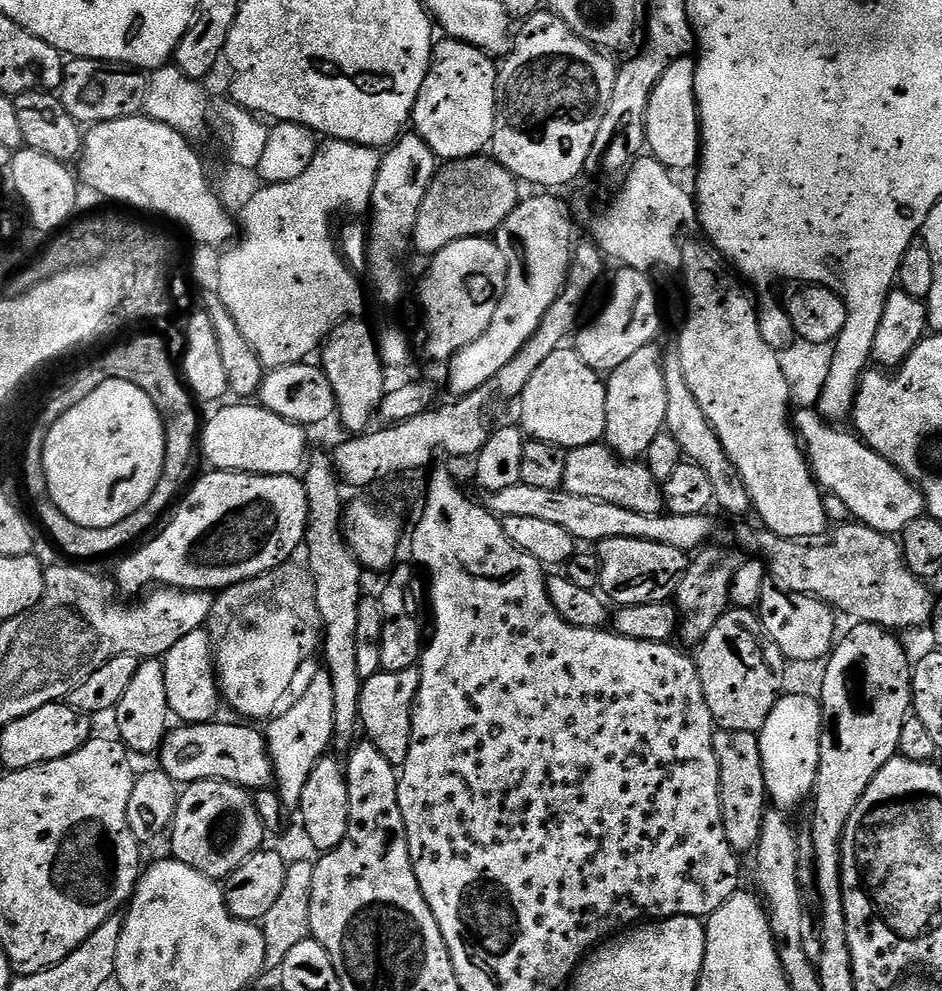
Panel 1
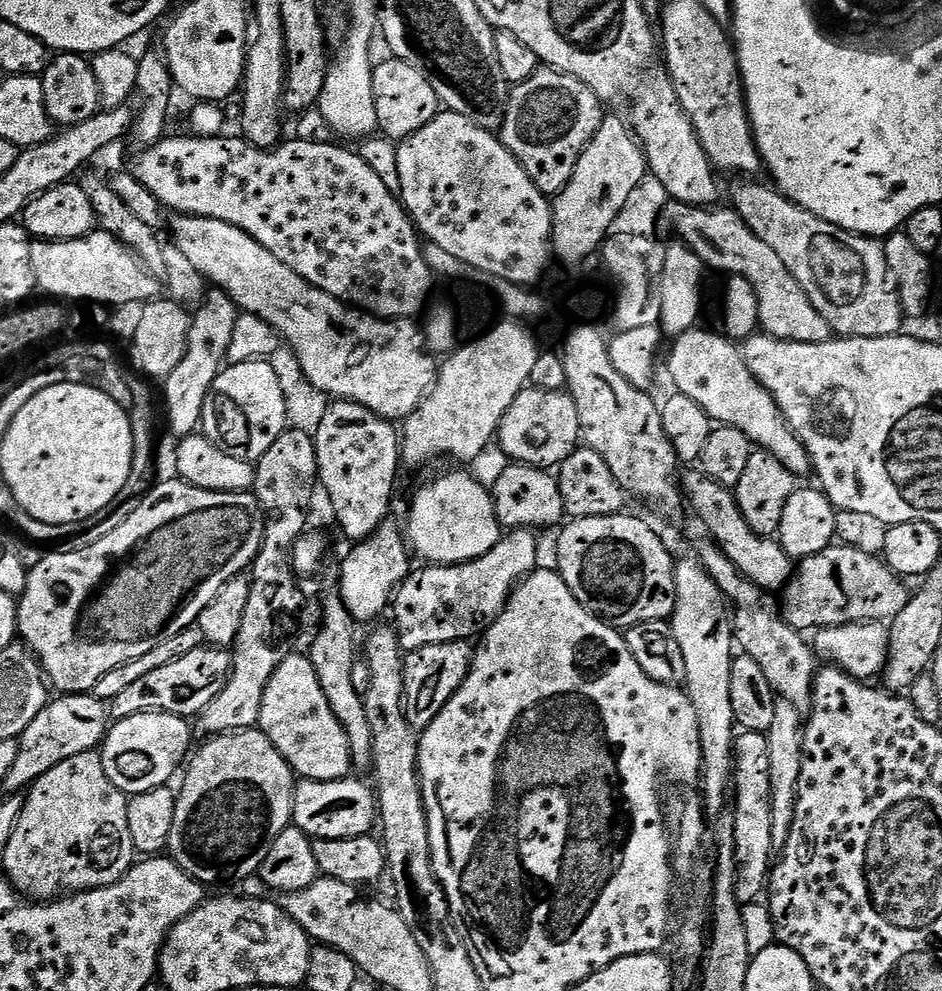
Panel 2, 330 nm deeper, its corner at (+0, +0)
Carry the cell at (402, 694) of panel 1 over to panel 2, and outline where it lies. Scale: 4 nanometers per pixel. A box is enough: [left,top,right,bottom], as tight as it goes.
[404,640,473,730]

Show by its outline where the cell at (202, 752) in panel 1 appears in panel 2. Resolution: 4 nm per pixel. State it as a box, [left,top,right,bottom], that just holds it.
[292,779,377,840]

